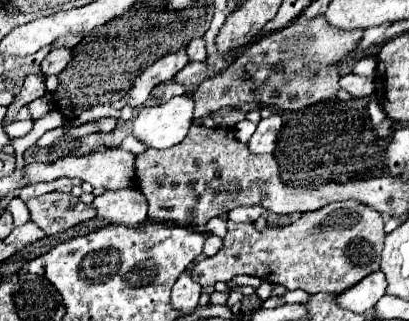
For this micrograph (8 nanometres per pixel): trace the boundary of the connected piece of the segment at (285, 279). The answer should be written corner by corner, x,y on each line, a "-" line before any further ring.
340,201
330,203
314,213
304,213
296,223
286,227
266,227
264,231
256,231
254,223
234,223
228,221
228,233
224,237
224,247
218,255
208,257
194,265
192,277
202,285
214,285
218,281
230,281
234,275
254,275
260,279
268,279
274,285
282,285
290,291
302,289
306,293
342,293
354,283
362,281
366,275
380,269
380,251
384,247
384,221
378,211
358,201

